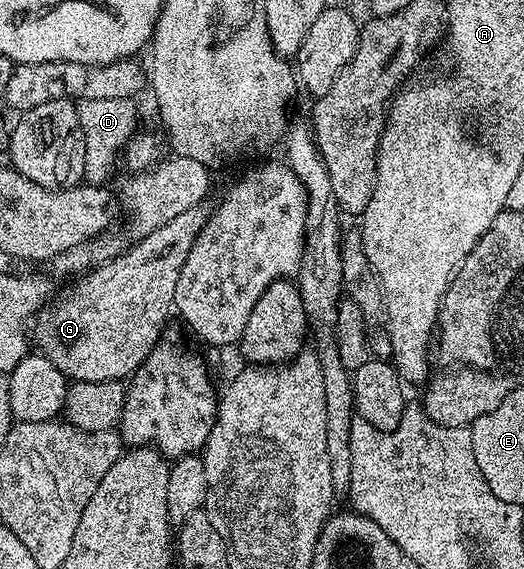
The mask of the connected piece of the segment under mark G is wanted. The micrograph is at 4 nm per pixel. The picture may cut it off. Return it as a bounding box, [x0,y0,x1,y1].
[31,204,211,382]

